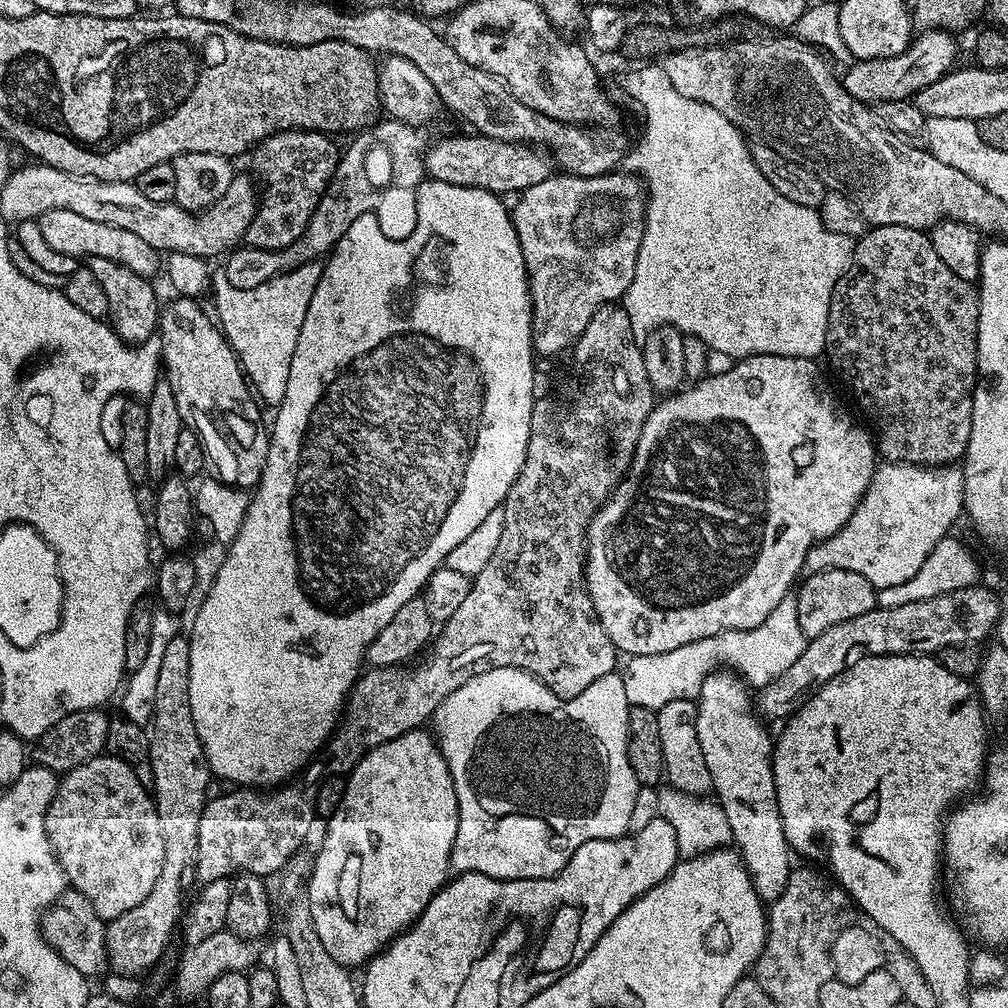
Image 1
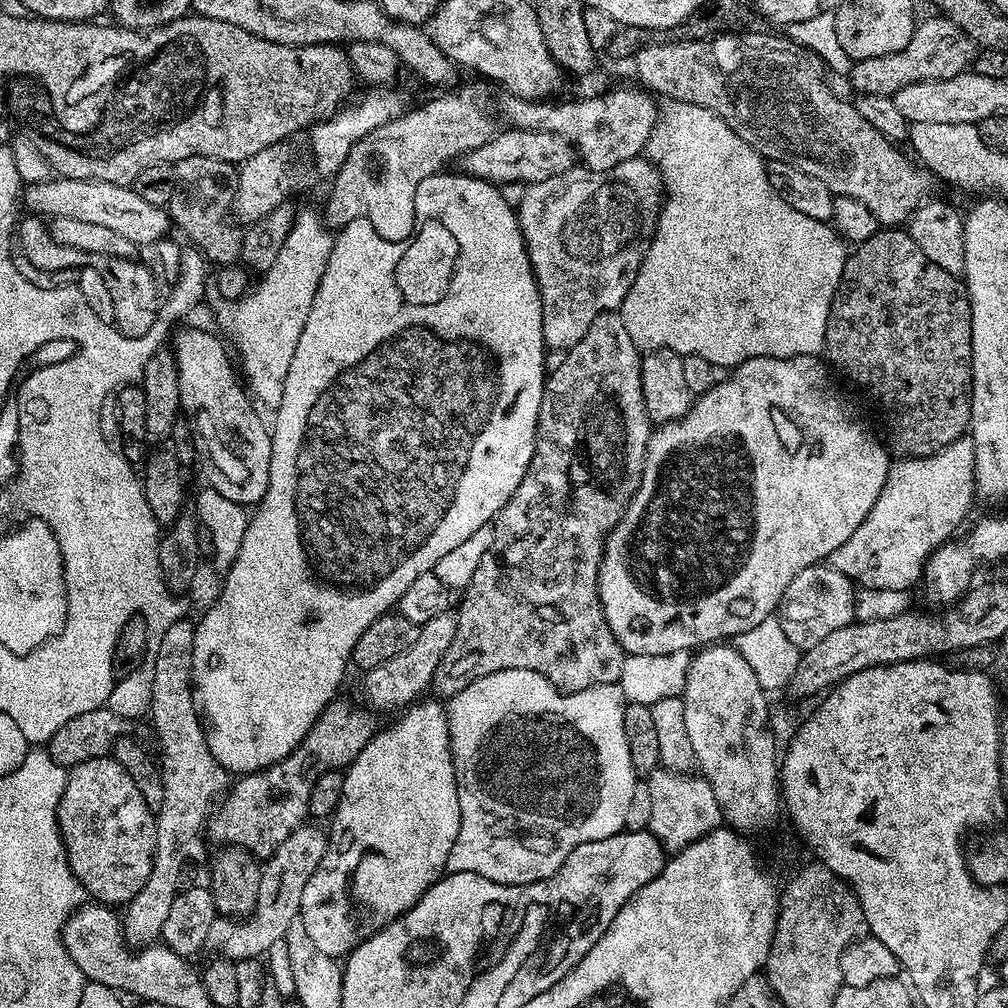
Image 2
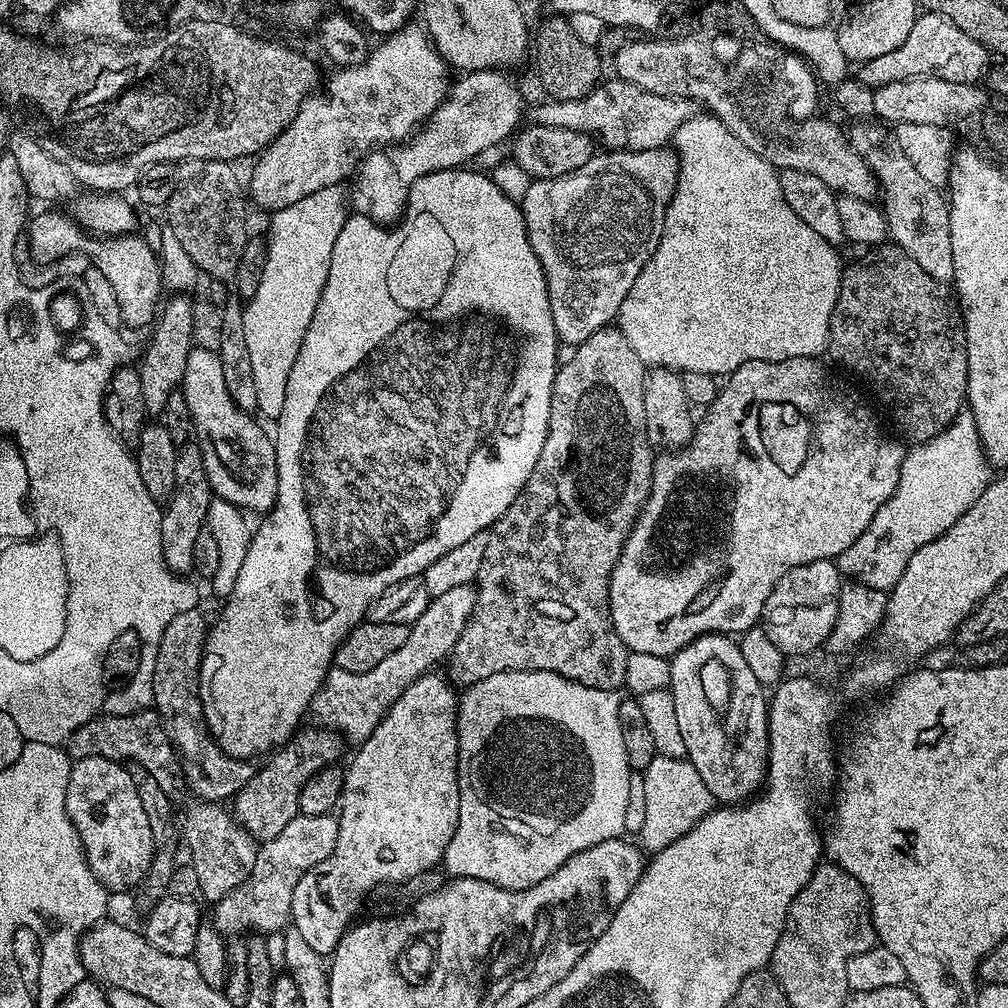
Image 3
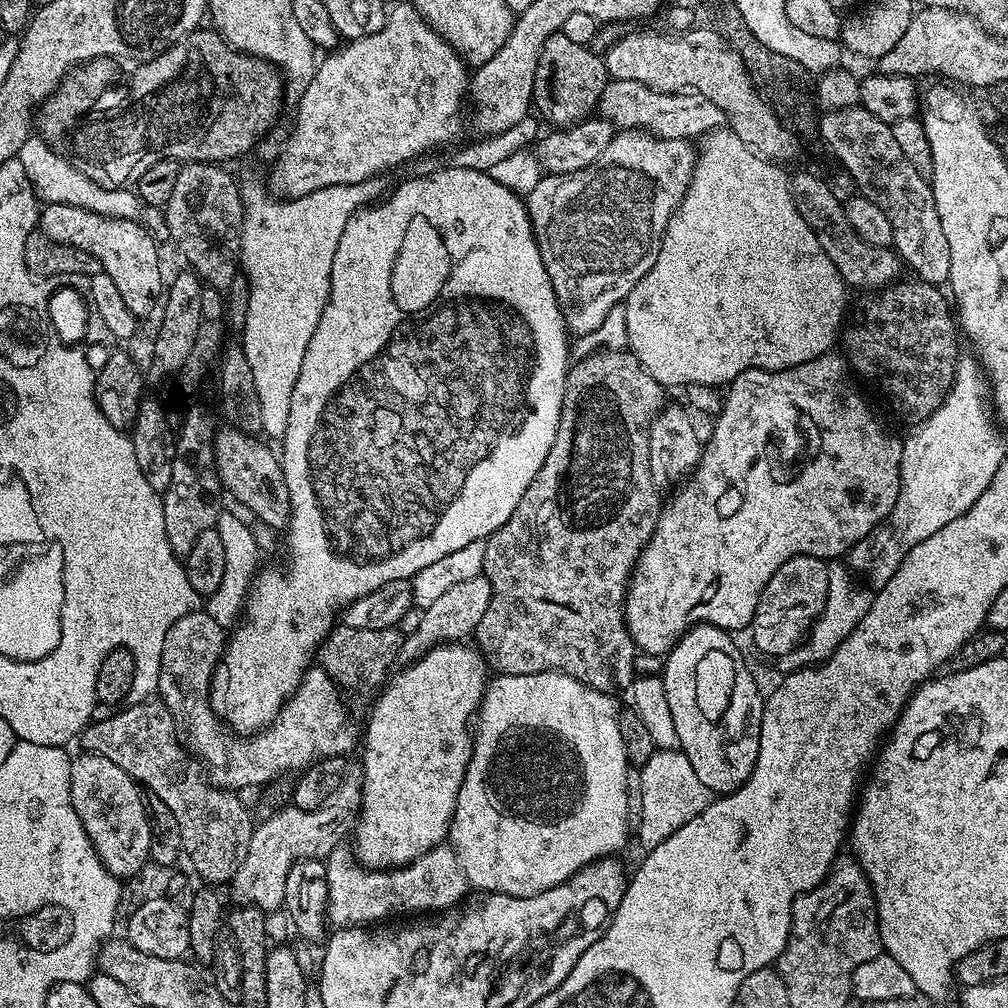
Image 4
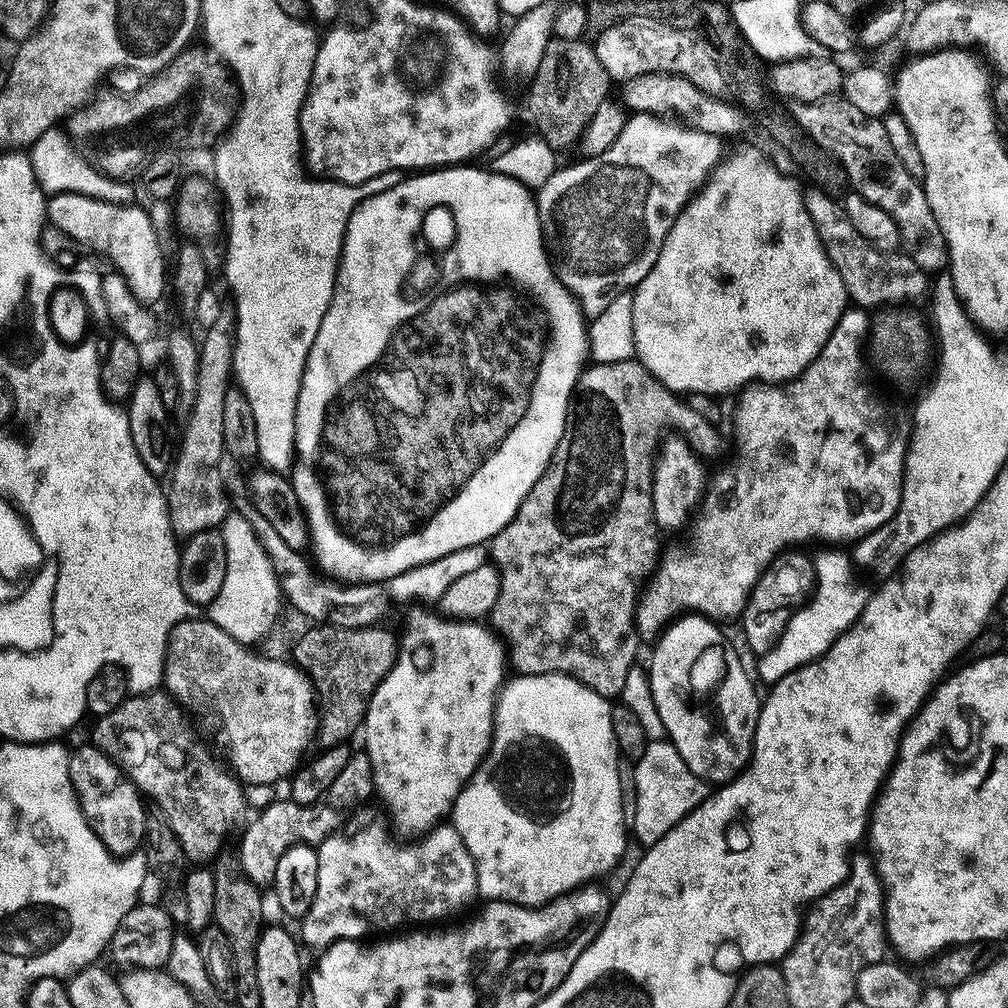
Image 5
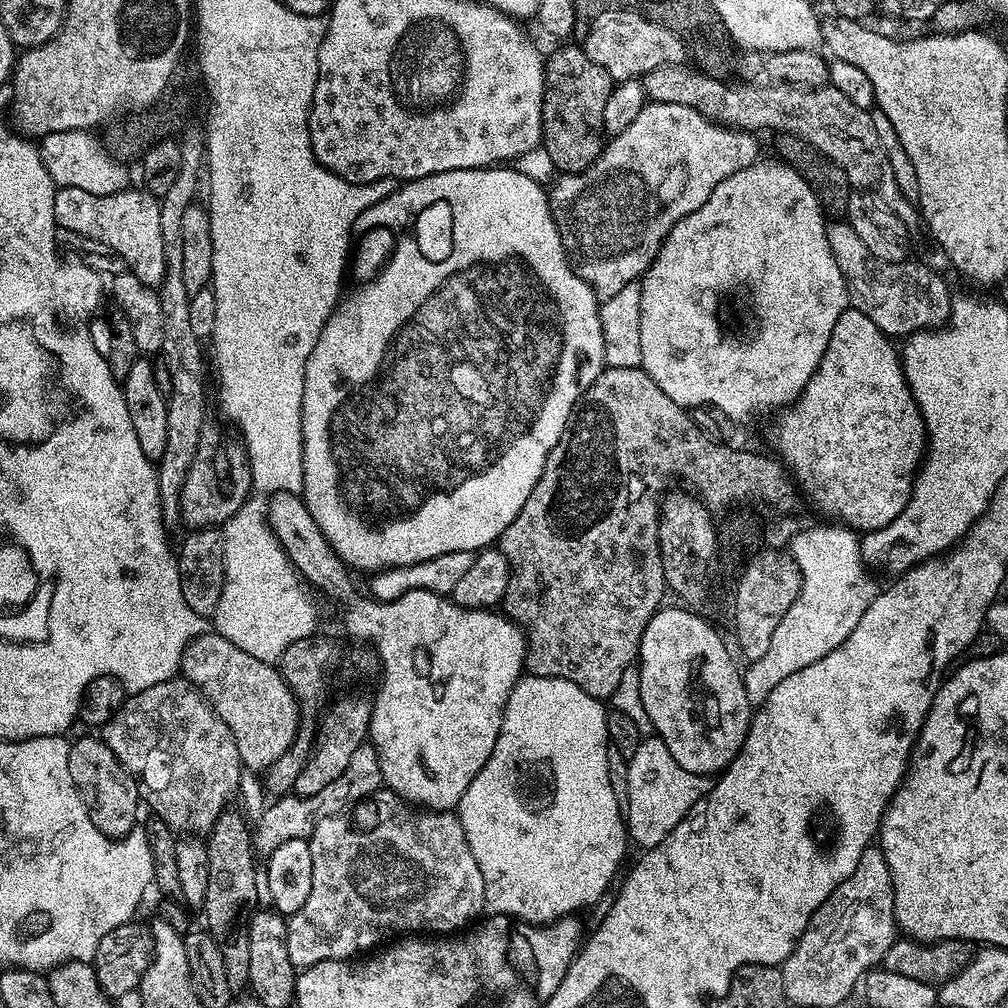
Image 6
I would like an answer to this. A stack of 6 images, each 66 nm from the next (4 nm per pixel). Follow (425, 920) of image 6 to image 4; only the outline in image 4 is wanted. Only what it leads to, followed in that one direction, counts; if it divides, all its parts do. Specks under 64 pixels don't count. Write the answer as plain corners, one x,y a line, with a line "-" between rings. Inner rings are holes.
447,843
432,848
414,862
400,868
369,870
359,863
347,847
336,848
326,857
328,869
328,910
326,920
336,928
376,926
387,916
400,918
403,912
436,914
463,901
470,885
456,857
456,849

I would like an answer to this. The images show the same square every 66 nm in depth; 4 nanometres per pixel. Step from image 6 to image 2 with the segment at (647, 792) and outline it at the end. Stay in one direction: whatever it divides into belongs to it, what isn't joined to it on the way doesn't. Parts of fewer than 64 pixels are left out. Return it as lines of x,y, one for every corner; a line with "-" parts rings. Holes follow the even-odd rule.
659,767
648,773
646,783
650,790
650,822
647,831
660,839
665,853
681,852
695,840
701,840
706,834
721,827
722,817
718,798
714,798
714,790
710,790
710,782
706,782
703,776
672,772

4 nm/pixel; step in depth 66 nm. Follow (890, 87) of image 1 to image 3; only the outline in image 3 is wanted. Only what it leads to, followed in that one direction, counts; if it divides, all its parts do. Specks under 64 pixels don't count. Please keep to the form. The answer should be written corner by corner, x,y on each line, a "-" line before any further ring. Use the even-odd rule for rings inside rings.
924,12
917,15
914,27
910,29
910,35
906,37
906,42
902,42
902,46
889,50
886,54
881,54
879,58
870,58
866,63
859,65
858,79
871,90
890,86
890,82
902,82
919,76
937,76
946,82
974,84
985,79
989,67
990,53
987,48
982,46
982,42
974,42
974,38
970,38
970,34
958,30
958,26
954,26
954,22
933,12

